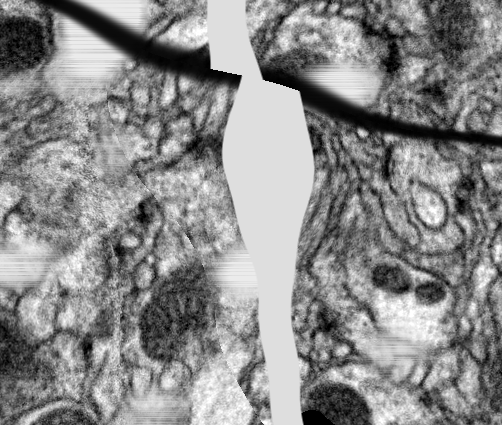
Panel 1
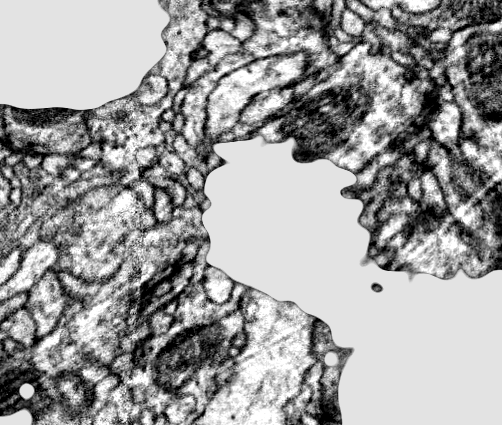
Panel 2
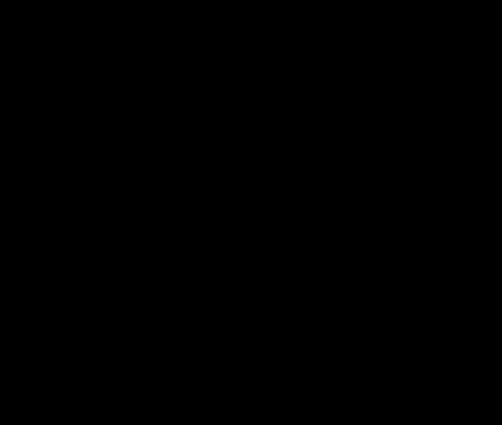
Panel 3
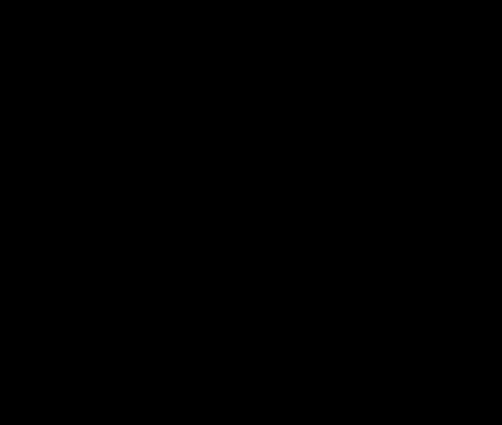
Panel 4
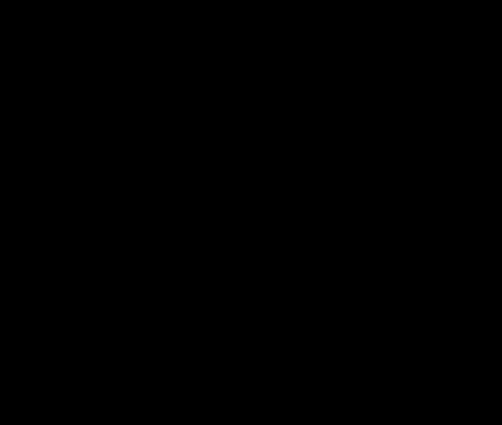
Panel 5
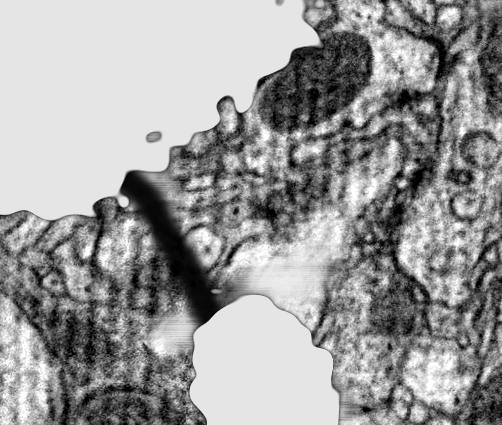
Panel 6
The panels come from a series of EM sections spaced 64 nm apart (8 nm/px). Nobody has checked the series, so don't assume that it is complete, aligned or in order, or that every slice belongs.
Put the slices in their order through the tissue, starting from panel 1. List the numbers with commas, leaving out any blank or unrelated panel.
1, 2, 6

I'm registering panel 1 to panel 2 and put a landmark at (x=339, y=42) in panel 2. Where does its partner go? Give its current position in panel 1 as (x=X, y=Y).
(x=279, y=0)

